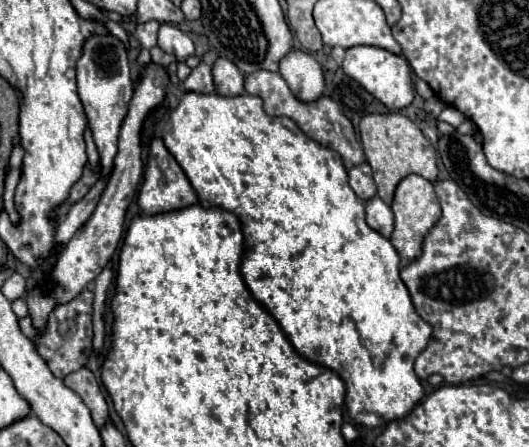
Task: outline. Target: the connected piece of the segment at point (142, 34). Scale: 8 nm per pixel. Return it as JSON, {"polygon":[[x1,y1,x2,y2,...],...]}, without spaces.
{"polygon":[[151,21,151,23,141,23,137,25,137,31,135,31,135,37,139,39,139,43,145,47,145,49,151,49,157,45,157,31,159,31,159,23]]}

